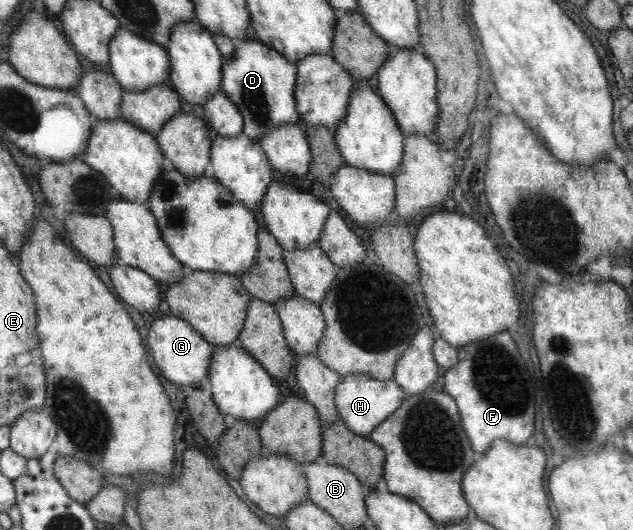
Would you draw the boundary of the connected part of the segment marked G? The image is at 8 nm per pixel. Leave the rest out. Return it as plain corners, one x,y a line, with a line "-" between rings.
161,315
148,320
145,345
149,349
149,355
152,355
154,365
169,385
179,385
185,389
206,387
205,379
216,349
185,320
173,315

